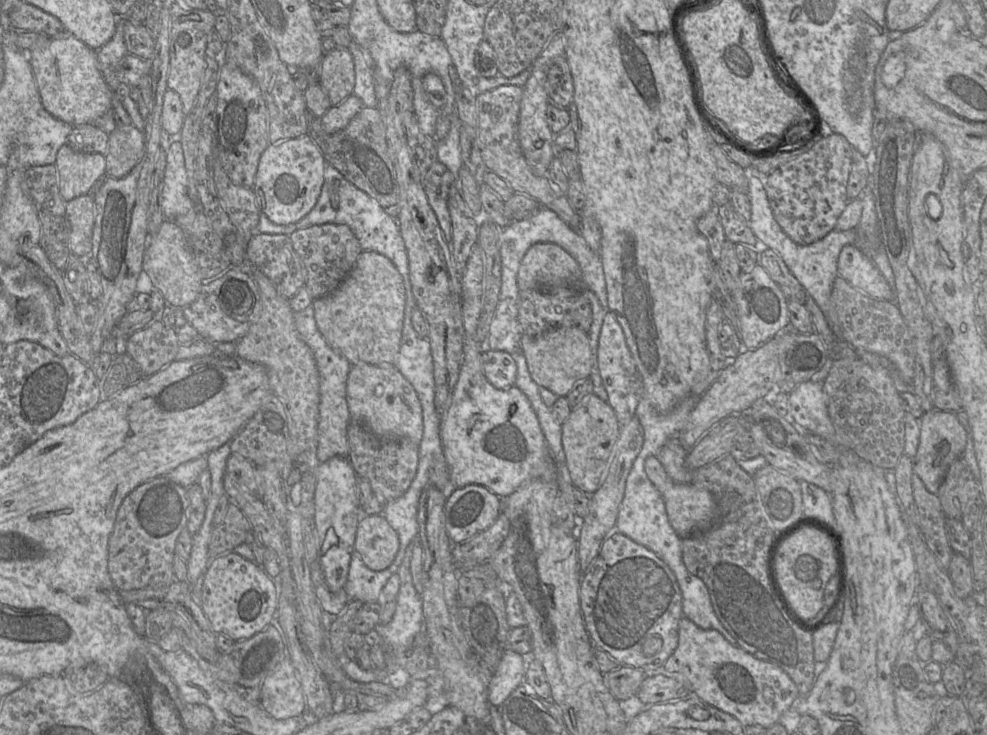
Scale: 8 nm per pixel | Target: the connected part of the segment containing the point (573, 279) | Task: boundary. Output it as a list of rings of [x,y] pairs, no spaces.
[[[535,243],[521,260],[518,289],[576,288],[584,289],[577,261],[555,243]]]

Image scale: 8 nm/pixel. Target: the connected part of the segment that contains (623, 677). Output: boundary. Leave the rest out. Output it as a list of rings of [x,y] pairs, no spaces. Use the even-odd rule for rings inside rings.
[[[620,666],[612,671],[603,673],[603,680],[611,695],[617,700],[625,700],[636,695],[647,673],[641,669]]]

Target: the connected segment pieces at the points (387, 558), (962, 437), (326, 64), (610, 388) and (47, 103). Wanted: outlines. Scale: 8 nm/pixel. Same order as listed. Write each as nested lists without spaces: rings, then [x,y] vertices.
[[[382,514],[361,516],[354,549],[368,568],[374,571],[388,568],[394,561],[399,547],[397,532]]]
[[[933,409],[921,416],[919,425],[920,438],[917,453],[912,459],[913,471],[921,478],[927,490],[936,495],[947,469],[961,457],[966,445],[967,434],[956,412]]]
[[[336,46],[323,55],[319,64],[319,83],[332,106],[353,94],[355,66],[348,48]]]
[[[610,311],[604,315],[599,334],[597,365],[603,387],[608,395],[607,403],[613,409],[619,425],[625,425],[635,415],[636,407],[643,397],[643,382],[626,344],[623,329]]]
[[[73,35],[49,37],[51,40],[47,47],[36,47],[26,51],[44,109],[53,117],[72,126],[93,123],[112,109],[114,94],[100,72],[96,50]]]

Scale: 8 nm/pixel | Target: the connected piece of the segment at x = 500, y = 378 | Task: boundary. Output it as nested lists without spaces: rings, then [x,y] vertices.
[[[488,350],[481,353],[483,373],[488,382],[497,389],[513,386],[516,380],[516,363],[505,351]]]

